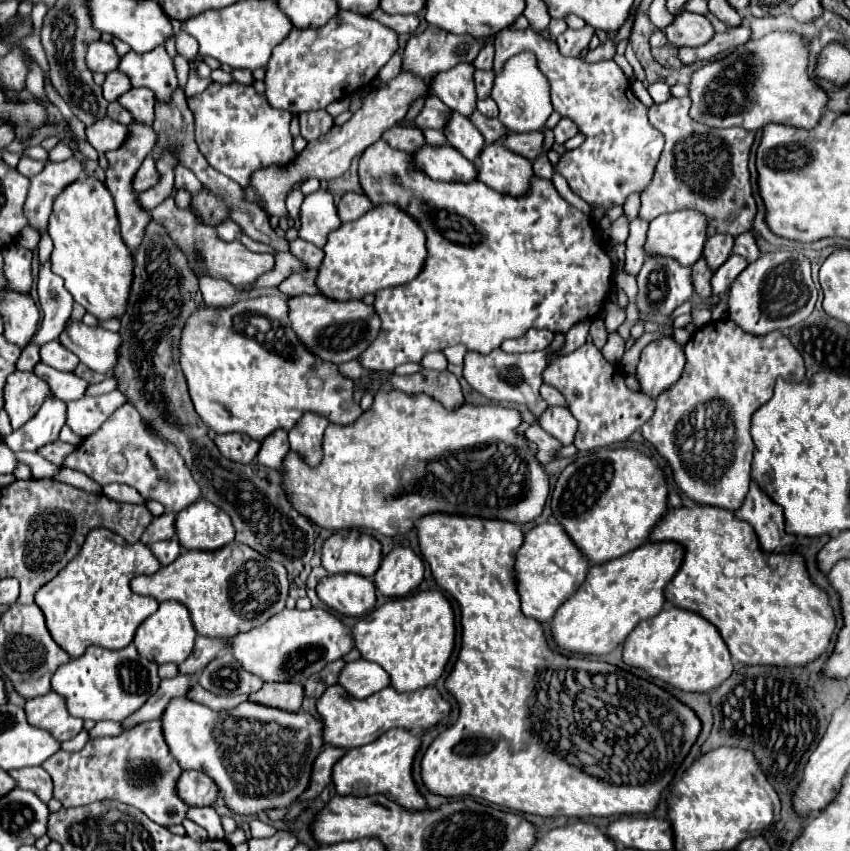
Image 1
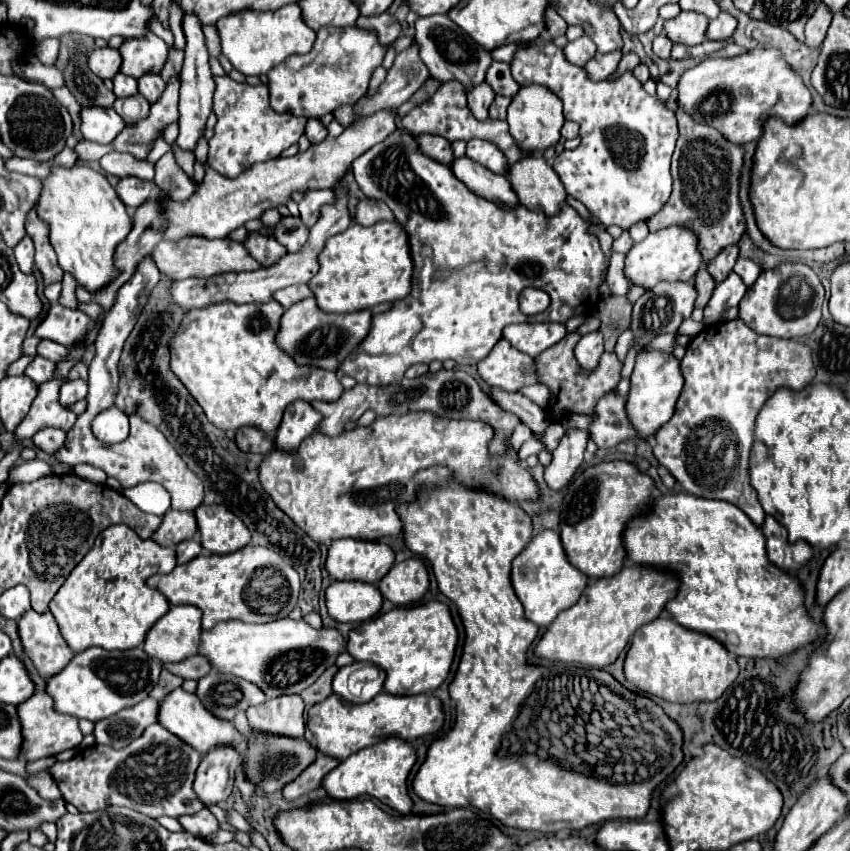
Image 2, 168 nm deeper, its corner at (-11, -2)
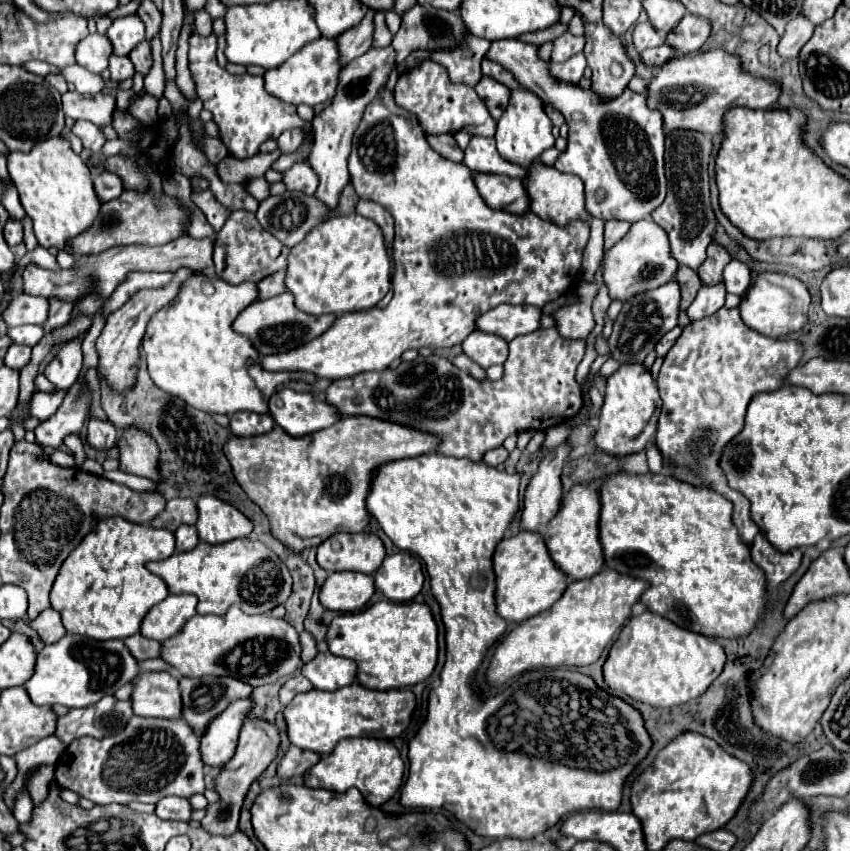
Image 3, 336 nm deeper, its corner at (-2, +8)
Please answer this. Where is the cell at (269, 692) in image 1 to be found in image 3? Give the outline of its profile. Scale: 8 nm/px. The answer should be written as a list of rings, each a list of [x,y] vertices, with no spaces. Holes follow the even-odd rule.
[[[251,717],[245,721],[235,755],[225,763],[225,767],[221,767],[221,773],[215,779],[215,791],[219,793],[219,803],[209,803],[205,807],[205,817],[199,821],[205,831],[209,831],[211,835],[233,835],[237,831],[239,809],[243,805],[245,793],[249,785],[277,757],[277,747],[279,747],[279,731],[275,725],[265,723],[265,721],[253,721]]]

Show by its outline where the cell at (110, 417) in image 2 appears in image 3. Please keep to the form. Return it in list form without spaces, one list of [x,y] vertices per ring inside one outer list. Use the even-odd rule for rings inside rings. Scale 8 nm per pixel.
[[[99,419],[89,421],[87,437],[85,437],[85,443],[89,447],[105,451],[105,449],[111,449],[115,441],[117,441],[117,429],[113,427],[111,421],[99,421]]]

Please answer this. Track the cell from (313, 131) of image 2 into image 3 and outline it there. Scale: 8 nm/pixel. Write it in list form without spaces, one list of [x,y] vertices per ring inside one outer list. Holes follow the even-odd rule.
[[[291,129],[291,131],[285,131],[277,137],[277,145],[279,145],[279,151],[283,155],[289,155],[289,153],[295,153],[301,145],[301,139],[303,139],[303,133],[301,129]]]

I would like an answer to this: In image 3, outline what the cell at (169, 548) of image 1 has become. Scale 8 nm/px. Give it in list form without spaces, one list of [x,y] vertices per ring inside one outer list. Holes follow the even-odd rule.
[[[181,525],[175,531],[177,537],[177,551],[191,551],[199,543],[199,535],[193,525]]]

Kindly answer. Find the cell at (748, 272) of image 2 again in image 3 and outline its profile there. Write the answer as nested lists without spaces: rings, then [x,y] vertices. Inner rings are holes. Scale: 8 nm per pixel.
[[[731,261],[727,267],[725,267],[725,287],[727,287],[727,293],[733,293],[733,295],[739,295],[743,297],[749,283],[751,283],[751,273],[747,269],[745,263],[739,263],[739,261]]]

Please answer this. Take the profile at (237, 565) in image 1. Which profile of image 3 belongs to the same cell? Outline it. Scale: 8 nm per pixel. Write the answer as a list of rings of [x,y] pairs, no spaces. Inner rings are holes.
[[[233,539],[225,545],[207,545],[199,541],[193,551],[175,553],[163,561],[151,561],[147,569],[167,583],[169,593],[197,595],[197,613],[201,615],[225,615],[231,605],[239,605],[249,615],[271,613],[273,607],[287,601],[293,585],[285,563],[261,541],[253,539]]]

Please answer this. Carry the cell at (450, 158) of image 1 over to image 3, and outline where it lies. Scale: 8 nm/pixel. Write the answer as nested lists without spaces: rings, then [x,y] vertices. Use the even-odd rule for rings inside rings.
[[[475,173],[475,185],[493,209],[509,211],[509,213],[525,213],[529,211],[529,195],[519,179],[509,179],[503,175],[485,175],[485,173]]]

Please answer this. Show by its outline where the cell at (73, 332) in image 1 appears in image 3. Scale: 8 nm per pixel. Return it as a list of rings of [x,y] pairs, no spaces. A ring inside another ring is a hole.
[[[17,295],[9,301],[9,305],[3,309],[3,321],[9,327],[17,325],[43,325],[47,319],[49,311],[49,301],[41,297],[31,297],[31,295]]]

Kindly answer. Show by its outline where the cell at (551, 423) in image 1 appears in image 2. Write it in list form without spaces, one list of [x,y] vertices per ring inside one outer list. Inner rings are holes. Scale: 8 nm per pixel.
[[[568,429],[554,449],[552,463],[544,471],[544,479],[550,489],[560,491],[570,483],[574,471],[582,465],[584,451],[588,443],[588,433],[584,429]]]

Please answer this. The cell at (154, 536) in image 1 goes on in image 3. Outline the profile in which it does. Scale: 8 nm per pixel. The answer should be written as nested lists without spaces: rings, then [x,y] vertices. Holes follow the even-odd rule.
[[[171,499],[165,509],[153,519],[153,527],[175,531],[179,525],[195,525],[197,521],[197,503],[193,499]]]

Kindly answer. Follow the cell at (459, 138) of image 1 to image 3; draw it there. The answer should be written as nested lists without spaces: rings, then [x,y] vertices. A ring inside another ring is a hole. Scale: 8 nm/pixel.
[[[471,137],[471,143],[465,149],[463,163],[475,173],[517,177],[521,181],[527,179],[527,169],[525,167],[517,167],[515,163],[507,163],[505,159],[501,159],[501,155],[497,153],[497,147],[495,147],[495,139]]]

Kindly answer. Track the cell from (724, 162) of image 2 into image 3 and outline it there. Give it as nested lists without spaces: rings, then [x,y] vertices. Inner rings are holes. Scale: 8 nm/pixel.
[[[671,131],[665,137],[665,175],[667,175],[667,199],[653,211],[653,221],[667,233],[669,245],[673,251],[673,259],[677,259],[679,265],[699,269],[699,265],[705,261],[705,249],[713,241],[715,233],[715,213],[709,203],[709,175],[707,175],[707,161],[711,155],[711,139],[697,131]]]

